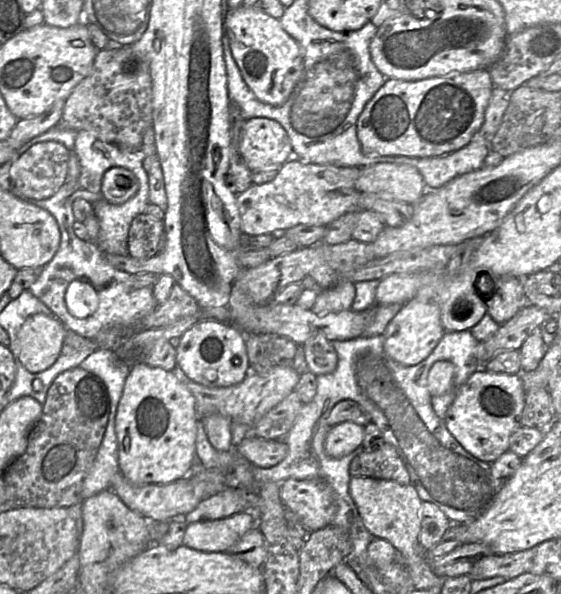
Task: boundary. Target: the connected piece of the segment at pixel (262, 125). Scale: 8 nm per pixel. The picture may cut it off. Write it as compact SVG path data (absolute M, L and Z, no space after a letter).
M264 117L245 121L239 151L252 171L280 168L293 157L293 148L286 130L279 122Z

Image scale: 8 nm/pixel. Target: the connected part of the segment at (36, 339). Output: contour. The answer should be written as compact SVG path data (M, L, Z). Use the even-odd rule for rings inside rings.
M39 313L28 317L17 334L25 369L39 373L50 368L60 355L66 330L55 316Z

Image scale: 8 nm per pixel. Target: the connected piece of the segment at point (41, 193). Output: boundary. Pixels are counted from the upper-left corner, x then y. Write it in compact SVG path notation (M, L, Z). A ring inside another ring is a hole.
M45 141L29 147L11 161L10 175L13 187L29 199L42 200L54 195L65 183L70 151L56 141Z

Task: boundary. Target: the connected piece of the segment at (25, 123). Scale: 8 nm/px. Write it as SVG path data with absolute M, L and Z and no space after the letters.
M59 99L47 110L35 117L18 119L6 140L18 150L32 138L56 127L61 122L62 111L67 99Z

